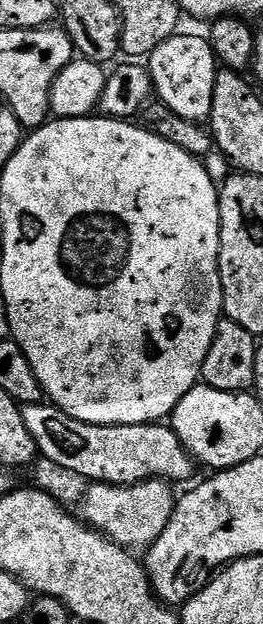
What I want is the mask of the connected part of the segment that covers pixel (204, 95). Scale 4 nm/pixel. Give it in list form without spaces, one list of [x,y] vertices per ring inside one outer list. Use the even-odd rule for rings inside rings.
[[[170,36],[161,46],[151,51],[149,71],[153,92],[156,97],[163,99],[163,104],[175,116],[188,120],[191,124],[199,124],[211,120],[215,83],[221,71],[221,65],[215,59],[215,51],[210,39],[203,36]]]

